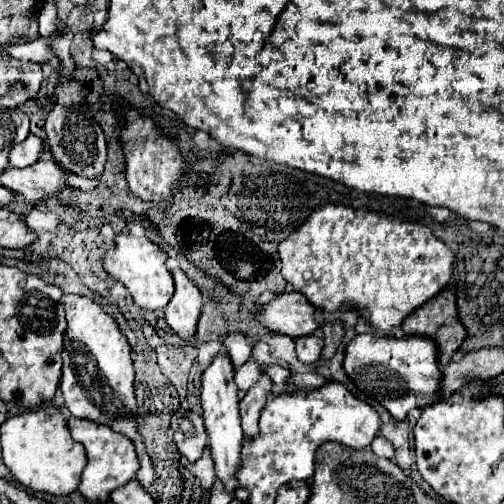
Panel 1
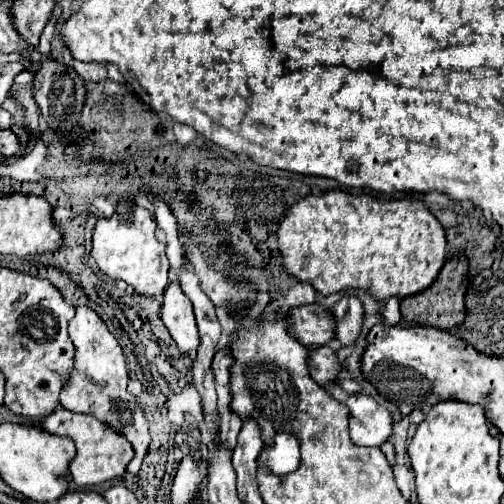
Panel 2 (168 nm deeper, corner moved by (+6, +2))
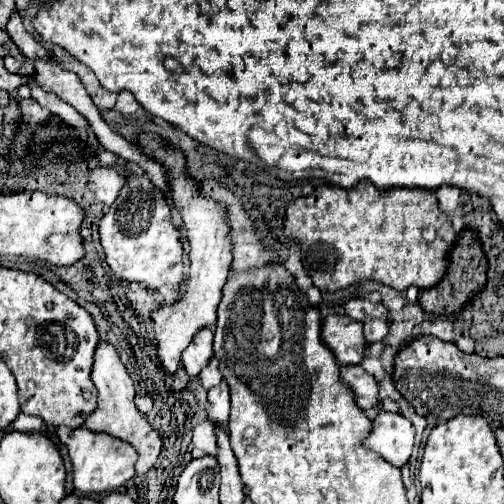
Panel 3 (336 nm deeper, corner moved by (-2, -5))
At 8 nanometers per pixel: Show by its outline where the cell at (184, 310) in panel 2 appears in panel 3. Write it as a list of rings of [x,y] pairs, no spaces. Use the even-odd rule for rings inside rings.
[[[202,328],[196,334],[196,338],[192,340],[192,344],[186,348],[186,352],[182,354],[184,370],[188,376],[196,378],[200,374],[200,370],[204,366],[208,366],[208,362],[212,358],[212,338],[214,338],[214,332],[210,328]]]

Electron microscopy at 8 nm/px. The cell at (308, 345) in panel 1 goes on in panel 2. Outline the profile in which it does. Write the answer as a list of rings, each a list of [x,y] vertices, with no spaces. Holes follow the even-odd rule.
[[[328,345],[312,349],[308,359],[310,359],[310,365],[308,365],[310,377],[320,385],[332,385],[338,379],[338,371],[342,369],[342,365],[336,359],[336,353]]]

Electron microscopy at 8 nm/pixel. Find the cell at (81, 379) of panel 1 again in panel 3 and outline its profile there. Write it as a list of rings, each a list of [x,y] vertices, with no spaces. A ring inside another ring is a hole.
[[[100,342],[96,348],[92,382],[98,390],[98,406],[92,412],[92,416],[88,416],[84,426],[92,432],[106,432],[106,434],[116,436],[124,442],[130,442],[138,452],[136,472],[146,474],[156,464],[156,458],[158,458],[160,448],[162,448],[162,440],[160,440],[158,432],[150,426],[146,416],[134,406],[134,384],[124,368],[124,364],[120,362],[116,348],[112,348],[112,344],[108,344],[108,342]]]

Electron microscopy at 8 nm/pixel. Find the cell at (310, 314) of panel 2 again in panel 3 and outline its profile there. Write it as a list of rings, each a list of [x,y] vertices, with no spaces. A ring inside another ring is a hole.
[[[328,316],[322,326],[322,338],[336,354],[336,360],[344,364],[360,364],[368,342],[362,334],[362,324],[344,316]]]

